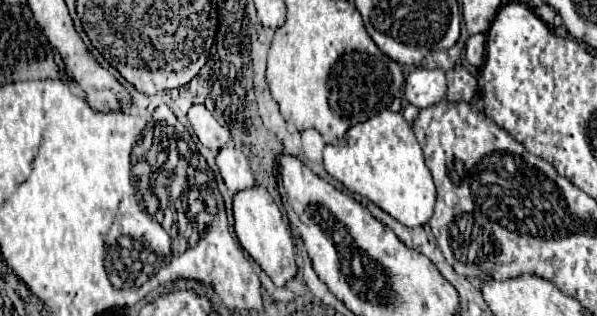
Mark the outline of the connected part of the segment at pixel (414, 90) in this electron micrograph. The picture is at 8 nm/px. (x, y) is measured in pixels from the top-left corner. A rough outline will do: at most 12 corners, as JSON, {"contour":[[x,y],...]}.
{"contour":[[416,68],[406,100],[424,110],[446,98],[440,68]]}

